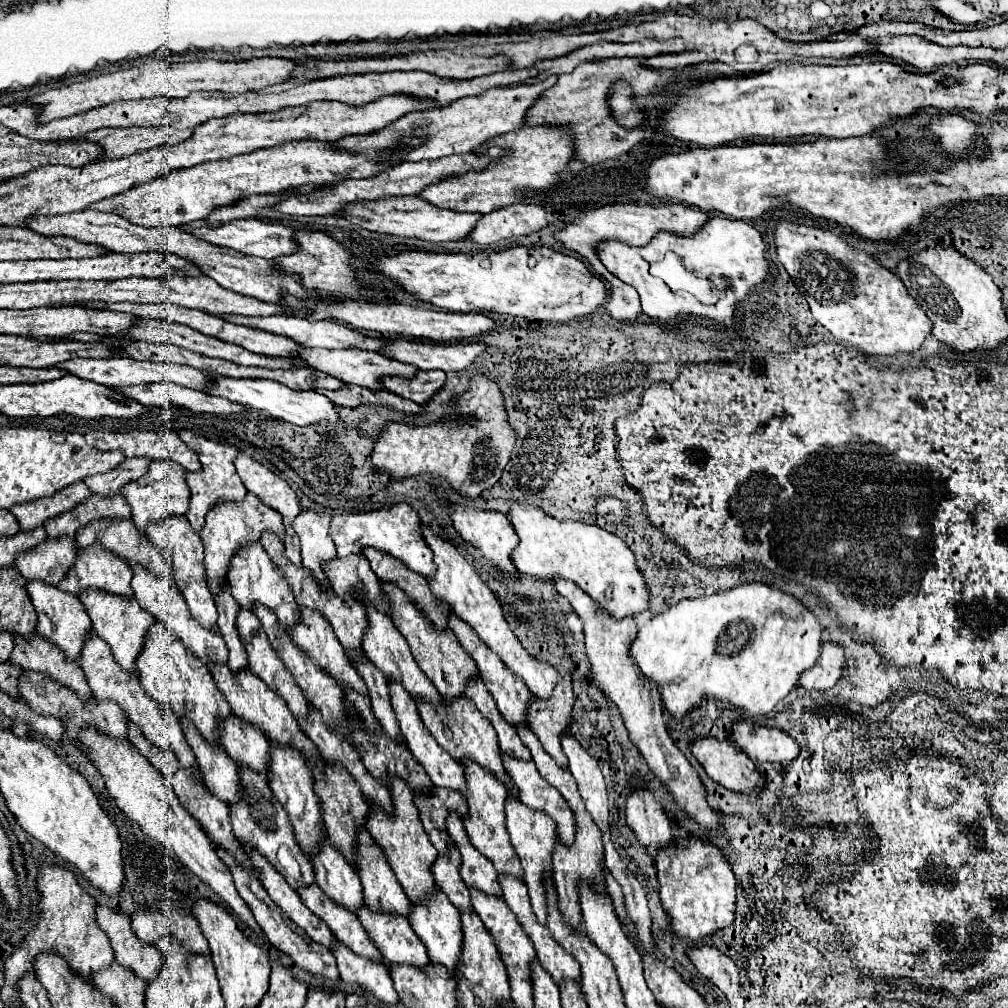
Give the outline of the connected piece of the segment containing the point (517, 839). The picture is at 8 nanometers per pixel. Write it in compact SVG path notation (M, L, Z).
M512 793L506 799L506 829L510 833L510 843L520 859L522 871L524 871L524 883L528 885L532 909L536 913L538 923L546 923L546 895L544 895L544 871L552 869L552 849L556 845L556 825L544 811L536 811L530 807L524 807L520 799L516 799Z

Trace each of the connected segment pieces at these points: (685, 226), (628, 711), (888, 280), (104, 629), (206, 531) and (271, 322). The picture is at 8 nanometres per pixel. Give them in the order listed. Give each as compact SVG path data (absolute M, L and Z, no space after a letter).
M614 203L614 205L604 205L604 207L596 207L596 209L582 209L578 211L578 215L566 223L564 229L554 231L554 239L562 243L564 249L578 253L580 257L584 257L596 275L602 277L602 263L596 255L596 243L604 241L604 239L620 239L622 243L628 245L644 245L652 239L652 235L656 235L656 231L672 231L672 233L682 233L682 235L690 235L692 231L698 231L706 221L708 221L708 213L696 209L696 207L686 207L686 205L678 205L678 203L666 203L666 207L656 207L652 203L646 205L638 205L638 203Z
M554 579L556 591L570 601L574 611L584 623L584 645L586 655L590 655L592 673L596 679L596 685L602 689L602 693L618 707L626 729L630 731L630 741L640 749L644 755L648 767L652 773L668 787L670 795L676 799L676 803L702 827L714 829L718 827L720 819L718 813L708 805L706 791L698 779L698 773L692 769L688 759L682 755L682 751L674 745L674 741L668 735L664 717L662 717L662 699L658 685L648 679L636 663L630 659L630 647L638 635L638 625L632 617L614 619L608 611L604 611L592 597L588 597L576 583L566 579Z
M790 219L776 223L774 239L778 261L808 301L812 317L838 341L866 355L896 355L920 349L930 335L932 323L924 309L916 305L900 279L876 263L872 255L848 245L846 239L828 229L798 225Z
M84 589L78 593L78 597L84 603L84 607L92 619L92 629L110 643L114 659L126 671L136 673L134 661L136 661L136 655L144 647L144 635L148 633L148 627L154 623L154 617L148 615L146 611L142 611L142 607L138 605L138 601L134 597L118 597L108 591L100 591L100 589Z
M246 493L246 497L242 501L236 501L236 503L222 501L222 503L216 503L210 507L210 511L206 513L206 523L198 535L200 535L204 549L206 549L204 561L206 561L206 575L208 575L208 585L210 585L212 593L220 591L220 587L224 585L226 573L230 567L230 559L236 553L236 549L240 549L252 541L258 541L262 531L274 531L284 541L284 525L282 525L278 511L264 505L252 493Z
M216 315L220 319L226 319L230 323L236 325L244 325L244 327L252 327L252 329L260 329L260 331L268 331L274 335L282 335L282 337L290 337L292 341L296 341L302 347L328 347L328 349L348 349L348 347L356 347L356 343L360 343L360 339L364 339L364 349L366 351L376 351L376 347L380 347L378 337L364 337L362 333L348 329L336 321L320 321L320 323L310 323L308 319L302 317L288 317L288 315L272 315L272 317L244 317L244 315Z

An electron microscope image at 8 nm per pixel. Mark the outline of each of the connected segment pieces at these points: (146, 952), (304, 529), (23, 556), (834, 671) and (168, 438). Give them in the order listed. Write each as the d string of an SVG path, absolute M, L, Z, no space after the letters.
M98 905L96 921L100 929L106 931L106 935L110 937L116 961L122 967L134 971L146 981L152 981L158 975L164 963L162 953L154 945L148 945L134 935L130 927L130 917L126 913L116 913L110 907Z
M304 509L294 519L294 531L300 537L300 553L302 565L310 569L320 583L328 583L324 579L324 571L320 567L322 561L330 561L336 557L336 549L332 537L328 535L330 517L312 509Z
M72 537L46 539L32 551L22 551L16 555L14 567L28 579L40 579L50 585L58 585L58 581L66 575L76 557L76 541Z
M834 641L822 643L822 655L816 665L800 677L800 687L806 691L823 692L834 687L844 669L844 649Z
M90 431L86 441L100 451L124 451L126 457L172 459L188 471L200 471L198 455L174 431Z

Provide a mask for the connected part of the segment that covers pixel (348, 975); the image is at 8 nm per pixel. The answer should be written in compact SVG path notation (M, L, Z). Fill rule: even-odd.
M340 941L332 945L332 955L336 957L340 979L348 985L360 985L370 991L382 1003L398 1003L398 995L392 987L392 979L388 975L388 967L382 961L364 959Z

